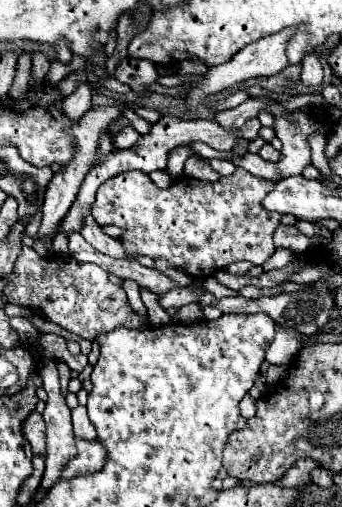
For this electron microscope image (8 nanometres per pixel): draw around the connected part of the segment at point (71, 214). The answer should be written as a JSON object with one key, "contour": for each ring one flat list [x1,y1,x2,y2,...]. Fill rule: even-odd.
{"contour":[[172,115,162,117,158,123,152,125,152,129,150,129,148,135,142,135,142,137,138,139,138,143,136,143,134,147,124,149,124,151,116,149,116,151,108,153,106,157,100,159,98,165,94,165,94,167,88,171,88,175,86,175,86,179,84,179,84,183,82,183,82,187,80,187,80,191,78,191,78,195,76,195,76,201,72,203,70,211,66,213,66,217,62,219,62,223,58,225,58,229,54,231,54,235,56,235,56,233,66,233,66,231,82,231,84,219,86,219,86,215,90,215,96,189,98,189,104,181,112,179,114,175,124,173,124,171,134,171,134,169,138,169,138,171,142,171,142,173,152,173,152,171,158,171,158,169,162,171,162,169,166,169,166,159,168,159,170,149,174,149,174,147,178,147,178,145,194,143,194,141,202,141,202,143,206,143,206,145,218,149,218,151,230,151,230,149,234,147,236,139,240,139,240,137,246,137,248,141,256,139,260,127,262,127,260,121,248,119,246,125,244,125,242,129,238,129,238,131,226,131,226,129,222,129,216,121,208,121,208,119,184,121,184,119,178,119,178,117,172,117]]}

